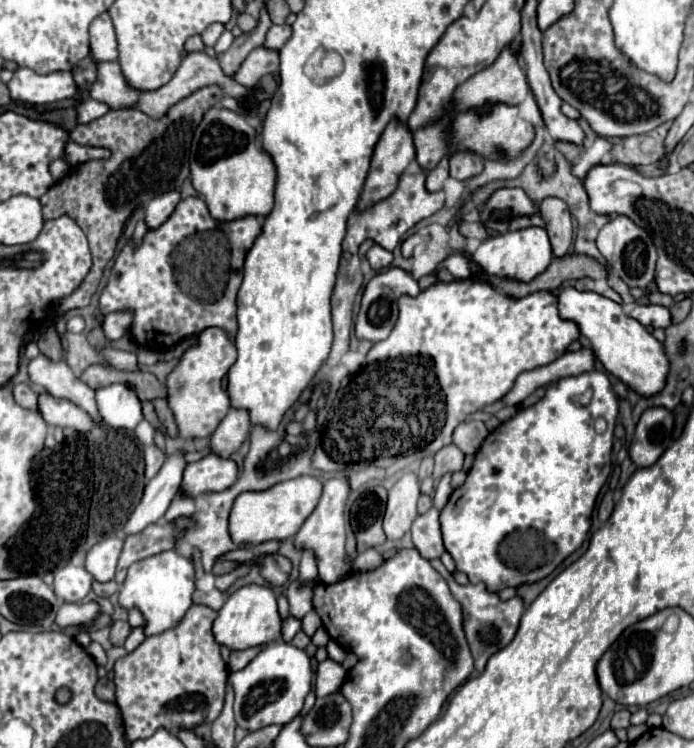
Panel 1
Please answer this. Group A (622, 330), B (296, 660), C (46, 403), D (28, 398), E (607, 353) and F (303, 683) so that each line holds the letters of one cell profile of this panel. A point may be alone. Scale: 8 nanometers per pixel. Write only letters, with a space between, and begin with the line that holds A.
A E
B F
C
D

